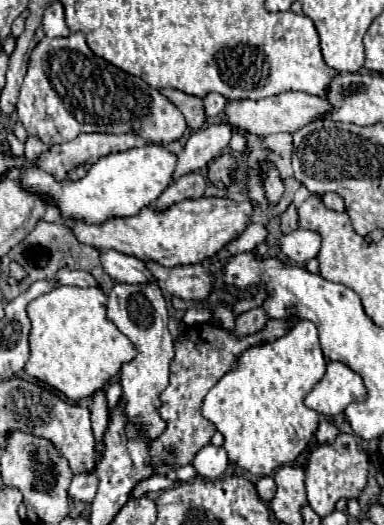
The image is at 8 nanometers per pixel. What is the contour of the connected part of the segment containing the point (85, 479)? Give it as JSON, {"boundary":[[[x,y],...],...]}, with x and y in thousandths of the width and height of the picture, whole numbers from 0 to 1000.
{"boundary":[[[216,897],[216,905],[195,905],[180,928],[180,943],[216,958],[237,958],[253,939],[253,912],[242,897]]]}

